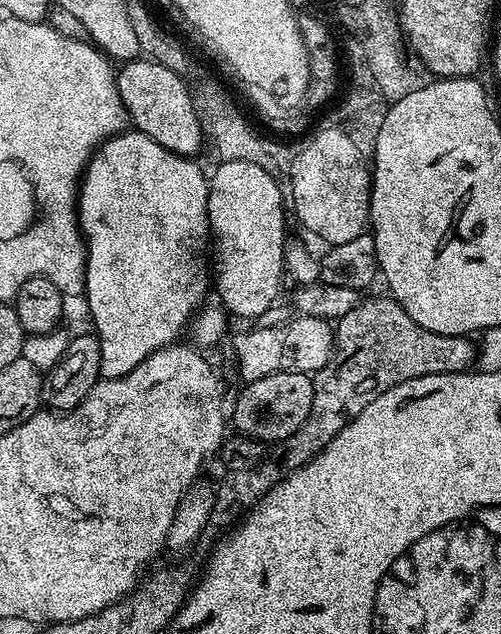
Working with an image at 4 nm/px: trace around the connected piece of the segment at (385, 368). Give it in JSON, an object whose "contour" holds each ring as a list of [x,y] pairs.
{"contour":[[[365,297],[335,323],[332,356],[312,378],[314,400],[310,412],[298,432],[279,443],[273,449],[276,451],[272,459],[256,469],[247,485],[250,487],[227,492],[223,506],[221,503],[215,507],[217,522],[236,518],[236,510],[240,510],[236,502],[263,498],[270,487],[306,465],[313,456],[322,452],[322,448],[326,448],[326,444],[330,444],[330,440],[334,440],[338,432],[342,432],[342,428],[346,428],[346,424],[350,424],[350,420],[354,420],[354,416],[358,416],[358,412],[362,412],[362,408],[366,408],[366,404],[370,404],[370,400],[378,400],[382,392],[418,376],[462,374],[477,365],[478,346],[471,337],[462,334],[442,336],[438,332],[424,330],[422,324],[414,324],[414,320],[406,316],[395,298],[383,297]]]}

